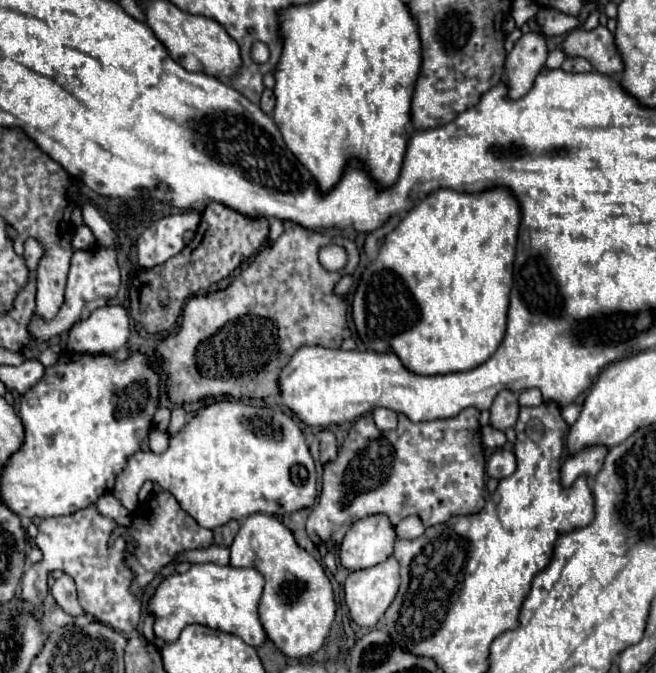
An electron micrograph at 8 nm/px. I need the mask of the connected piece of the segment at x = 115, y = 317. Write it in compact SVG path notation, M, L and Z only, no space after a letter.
M104 305L68 333L68 351L114 355L128 343L130 317L124 305Z

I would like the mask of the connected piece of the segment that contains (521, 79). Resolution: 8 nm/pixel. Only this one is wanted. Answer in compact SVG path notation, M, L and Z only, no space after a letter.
M540 31L524 33L506 57L506 73L510 81L510 97L522 97L530 91L538 69L546 63L548 47Z

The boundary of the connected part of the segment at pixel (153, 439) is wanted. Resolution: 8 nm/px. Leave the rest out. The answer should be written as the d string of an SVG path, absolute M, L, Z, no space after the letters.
M152 429L150 433L150 451L154 453L162 453L168 445L168 435L166 431L160 431L160 429Z

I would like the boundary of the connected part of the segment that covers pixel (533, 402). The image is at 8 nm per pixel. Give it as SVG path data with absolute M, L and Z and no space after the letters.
M528 389L528 391L522 391L518 395L518 405L520 407L538 407L542 403L544 403L544 399L542 399L538 389Z

